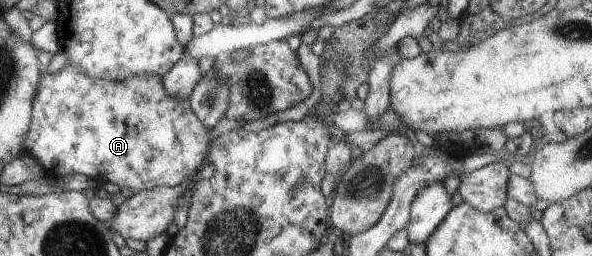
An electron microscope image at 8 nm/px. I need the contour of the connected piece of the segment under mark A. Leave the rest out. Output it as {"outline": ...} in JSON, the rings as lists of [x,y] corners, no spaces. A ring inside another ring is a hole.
{"outline":[[[66,65],[55,73],[42,75],[33,99],[32,115],[22,152],[33,155],[48,177],[55,180],[81,174],[97,181],[100,186],[128,187],[133,192],[194,182],[197,171],[207,164],[213,139],[211,130],[193,114],[188,101],[179,101],[165,91],[159,75],[137,75],[125,81],[113,81],[87,77],[77,71],[77,67]]]}

